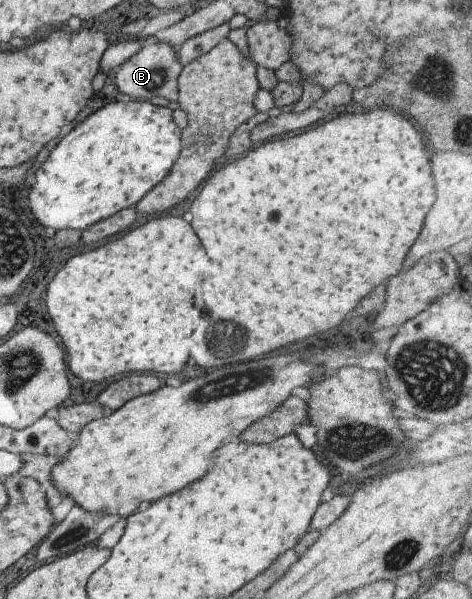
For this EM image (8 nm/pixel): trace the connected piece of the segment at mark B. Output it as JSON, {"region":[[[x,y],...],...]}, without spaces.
{"region":[[[147,42],[143,43],[127,60],[120,64],[115,72],[115,84],[119,91],[124,92],[133,99],[141,99],[145,101],[155,98],[155,96],[164,96],[169,101],[176,100],[177,94],[177,77],[183,68],[176,59],[175,49],[165,43]]]}

